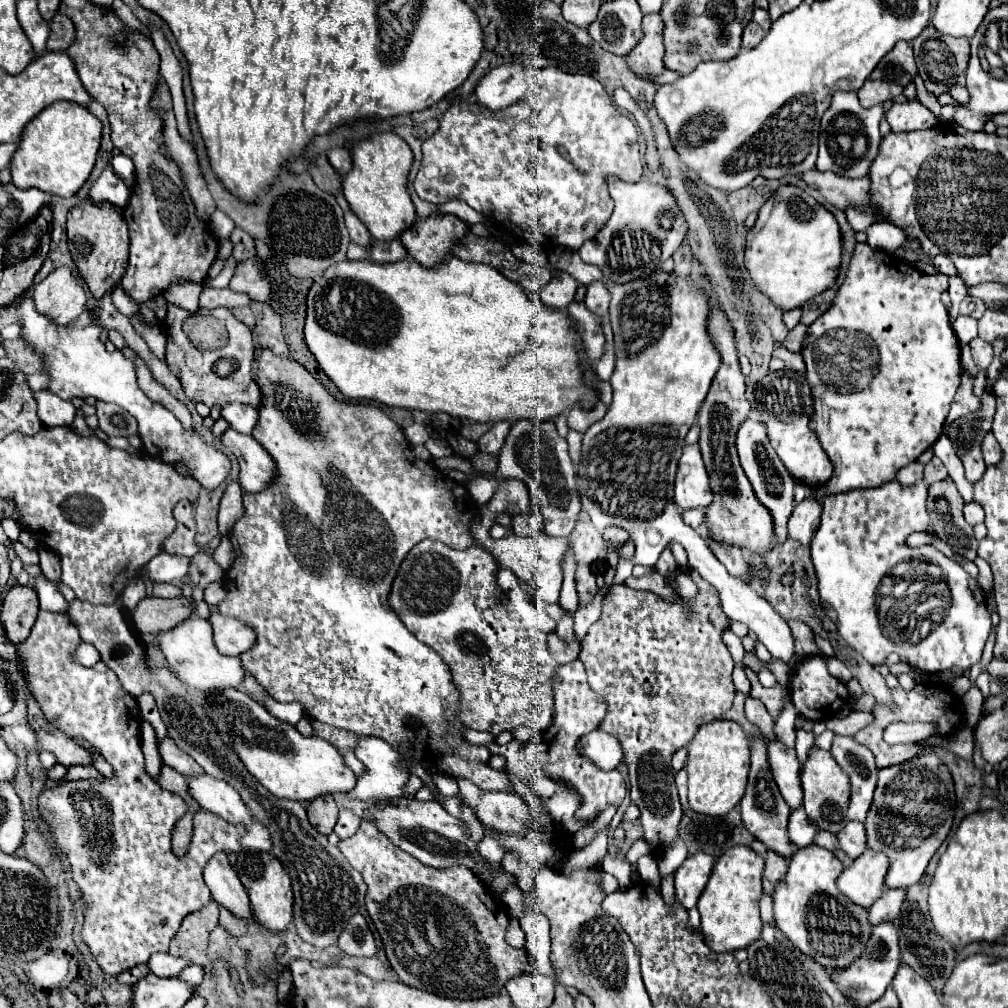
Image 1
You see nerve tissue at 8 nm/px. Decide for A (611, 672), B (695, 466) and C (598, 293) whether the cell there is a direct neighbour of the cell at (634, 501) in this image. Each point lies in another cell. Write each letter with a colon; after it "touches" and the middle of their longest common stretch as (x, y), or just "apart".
A: touches (714, 588)
B: touches (674, 480)
C: touches (610, 296)

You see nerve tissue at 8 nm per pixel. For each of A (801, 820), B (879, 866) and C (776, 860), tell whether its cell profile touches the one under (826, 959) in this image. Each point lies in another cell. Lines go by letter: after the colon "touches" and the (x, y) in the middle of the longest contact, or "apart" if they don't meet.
A: touches (804, 846)
B: touches (844, 895)
C: touches (782, 877)

